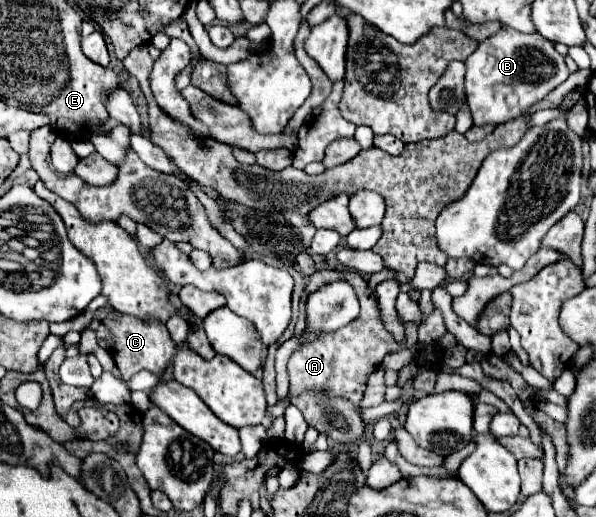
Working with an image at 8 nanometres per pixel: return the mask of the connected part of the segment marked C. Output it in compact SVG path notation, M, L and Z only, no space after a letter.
M112 311L112 317L104 319L102 323L112 333L112 339L114 339L112 353L114 353L116 367L120 369L124 381L128 381L132 375L136 375L142 369L160 373L164 379L164 373L166 373L172 357L176 355L176 345L162 321L154 321L154 319L146 321L146 319L138 319L134 315L120 315L120 311Z

